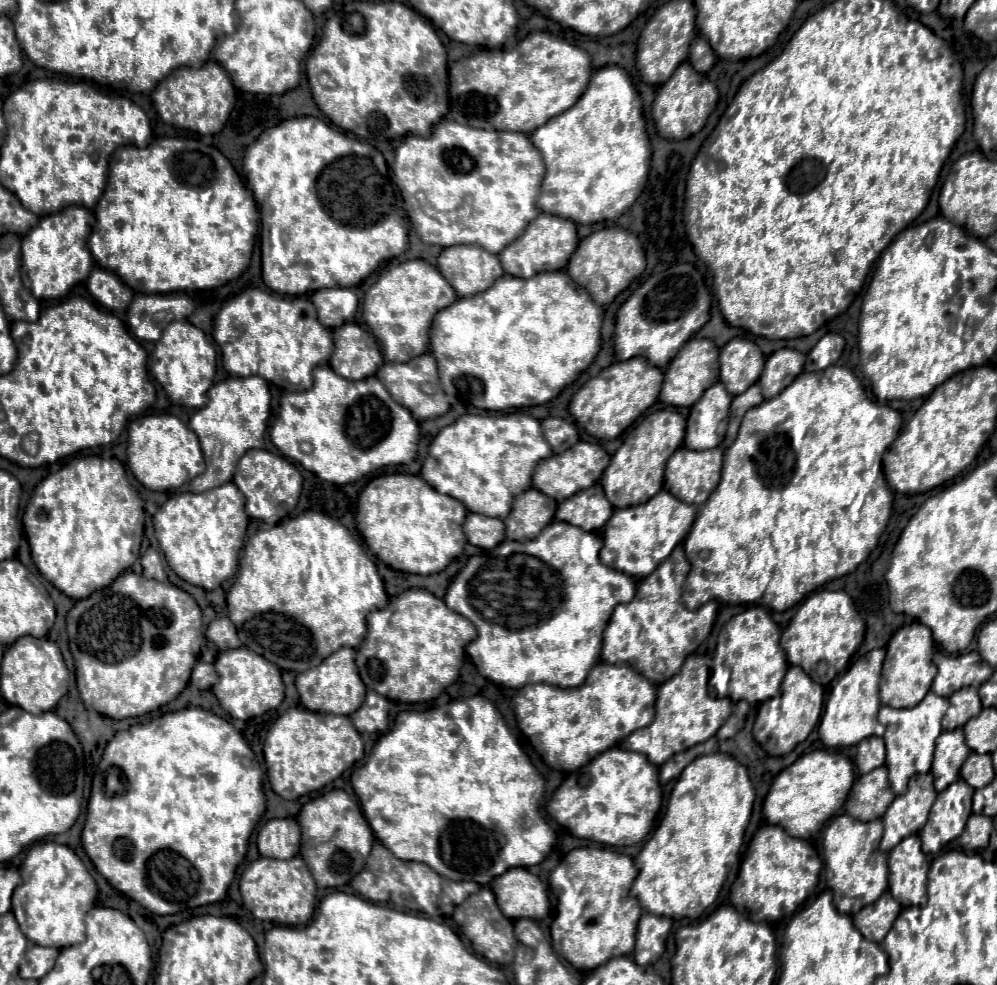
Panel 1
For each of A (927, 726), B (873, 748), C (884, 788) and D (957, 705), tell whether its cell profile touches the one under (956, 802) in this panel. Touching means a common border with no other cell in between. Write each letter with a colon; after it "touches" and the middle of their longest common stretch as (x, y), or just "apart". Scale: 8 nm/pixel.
A: apart
B: apart
C: apart
D: apart

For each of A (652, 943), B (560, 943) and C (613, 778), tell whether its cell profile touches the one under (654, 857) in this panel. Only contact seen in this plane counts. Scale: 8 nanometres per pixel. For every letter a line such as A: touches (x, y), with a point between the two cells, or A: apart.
A: touches (659, 915)
B: touches (631, 886)
C: touches (651, 831)

